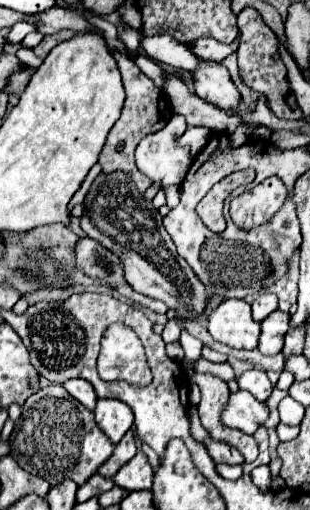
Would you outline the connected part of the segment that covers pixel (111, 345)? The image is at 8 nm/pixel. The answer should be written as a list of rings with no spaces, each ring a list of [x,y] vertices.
[[[121,323],[104,331],[97,369],[103,381],[127,381],[137,387],[147,387],[151,381],[139,338]]]

